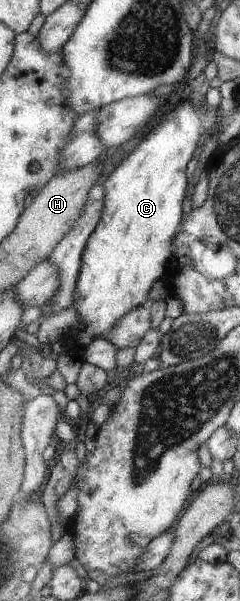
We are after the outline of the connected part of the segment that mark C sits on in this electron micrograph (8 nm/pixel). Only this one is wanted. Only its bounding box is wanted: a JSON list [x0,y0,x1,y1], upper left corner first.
[74,102,215,338]

